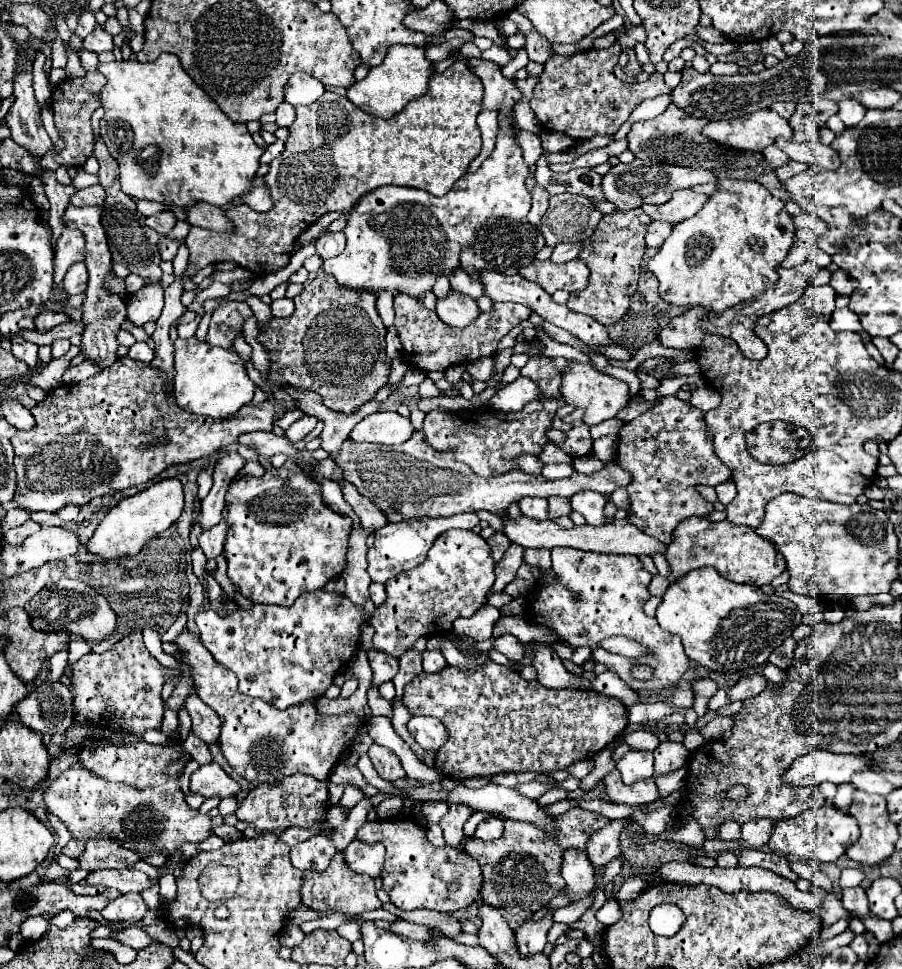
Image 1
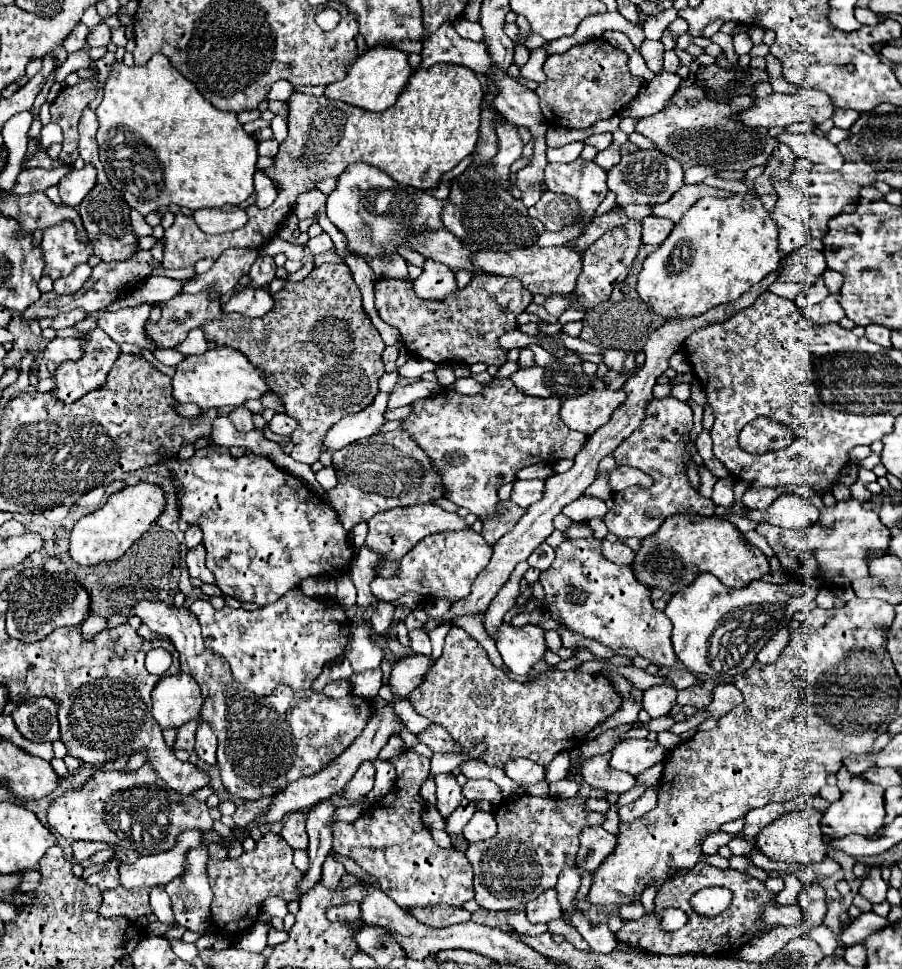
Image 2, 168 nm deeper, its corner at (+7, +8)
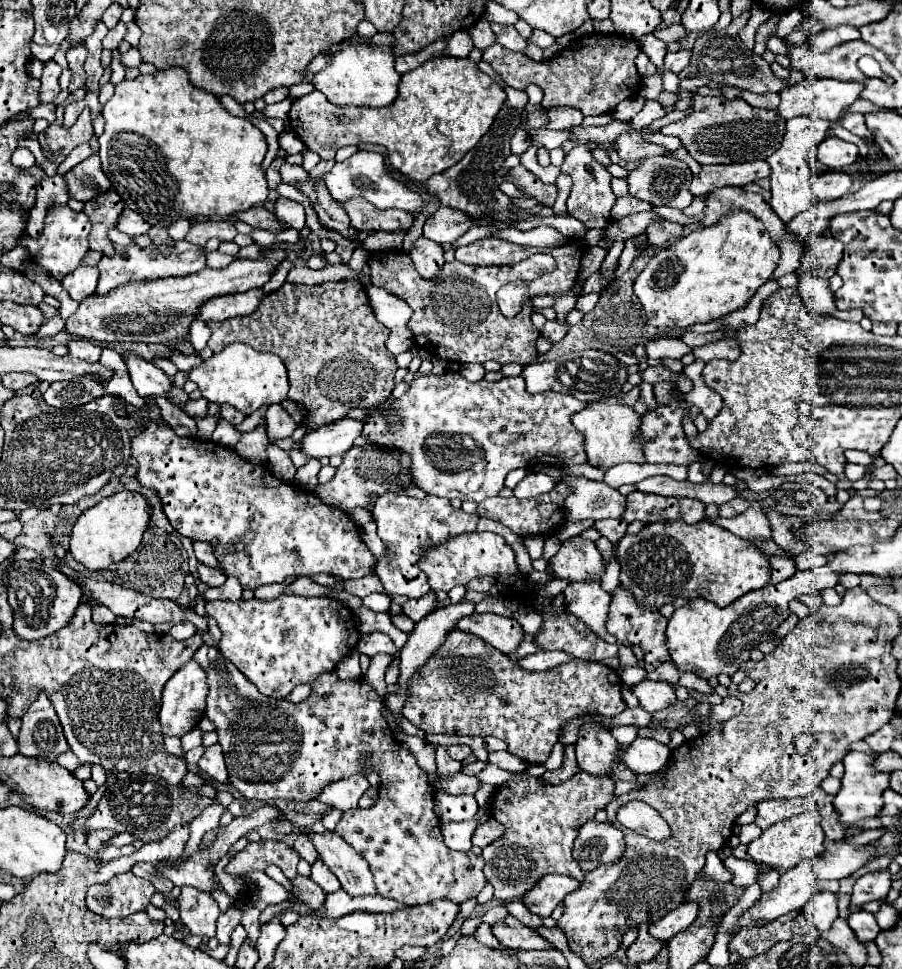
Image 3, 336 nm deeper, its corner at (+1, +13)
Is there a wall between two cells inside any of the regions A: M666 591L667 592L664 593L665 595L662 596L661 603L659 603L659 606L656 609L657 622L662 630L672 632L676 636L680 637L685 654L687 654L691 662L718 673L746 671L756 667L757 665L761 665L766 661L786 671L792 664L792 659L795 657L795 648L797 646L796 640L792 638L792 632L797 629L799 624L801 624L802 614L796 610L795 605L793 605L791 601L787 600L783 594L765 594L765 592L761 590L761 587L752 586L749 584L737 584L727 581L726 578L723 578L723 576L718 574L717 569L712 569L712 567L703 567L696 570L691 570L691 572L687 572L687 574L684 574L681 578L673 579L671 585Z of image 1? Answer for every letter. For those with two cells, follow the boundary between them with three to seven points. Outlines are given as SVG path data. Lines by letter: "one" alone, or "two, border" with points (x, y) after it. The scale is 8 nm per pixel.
A: two, border (791, 636), (789, 635), (770, 652), (768, 660)

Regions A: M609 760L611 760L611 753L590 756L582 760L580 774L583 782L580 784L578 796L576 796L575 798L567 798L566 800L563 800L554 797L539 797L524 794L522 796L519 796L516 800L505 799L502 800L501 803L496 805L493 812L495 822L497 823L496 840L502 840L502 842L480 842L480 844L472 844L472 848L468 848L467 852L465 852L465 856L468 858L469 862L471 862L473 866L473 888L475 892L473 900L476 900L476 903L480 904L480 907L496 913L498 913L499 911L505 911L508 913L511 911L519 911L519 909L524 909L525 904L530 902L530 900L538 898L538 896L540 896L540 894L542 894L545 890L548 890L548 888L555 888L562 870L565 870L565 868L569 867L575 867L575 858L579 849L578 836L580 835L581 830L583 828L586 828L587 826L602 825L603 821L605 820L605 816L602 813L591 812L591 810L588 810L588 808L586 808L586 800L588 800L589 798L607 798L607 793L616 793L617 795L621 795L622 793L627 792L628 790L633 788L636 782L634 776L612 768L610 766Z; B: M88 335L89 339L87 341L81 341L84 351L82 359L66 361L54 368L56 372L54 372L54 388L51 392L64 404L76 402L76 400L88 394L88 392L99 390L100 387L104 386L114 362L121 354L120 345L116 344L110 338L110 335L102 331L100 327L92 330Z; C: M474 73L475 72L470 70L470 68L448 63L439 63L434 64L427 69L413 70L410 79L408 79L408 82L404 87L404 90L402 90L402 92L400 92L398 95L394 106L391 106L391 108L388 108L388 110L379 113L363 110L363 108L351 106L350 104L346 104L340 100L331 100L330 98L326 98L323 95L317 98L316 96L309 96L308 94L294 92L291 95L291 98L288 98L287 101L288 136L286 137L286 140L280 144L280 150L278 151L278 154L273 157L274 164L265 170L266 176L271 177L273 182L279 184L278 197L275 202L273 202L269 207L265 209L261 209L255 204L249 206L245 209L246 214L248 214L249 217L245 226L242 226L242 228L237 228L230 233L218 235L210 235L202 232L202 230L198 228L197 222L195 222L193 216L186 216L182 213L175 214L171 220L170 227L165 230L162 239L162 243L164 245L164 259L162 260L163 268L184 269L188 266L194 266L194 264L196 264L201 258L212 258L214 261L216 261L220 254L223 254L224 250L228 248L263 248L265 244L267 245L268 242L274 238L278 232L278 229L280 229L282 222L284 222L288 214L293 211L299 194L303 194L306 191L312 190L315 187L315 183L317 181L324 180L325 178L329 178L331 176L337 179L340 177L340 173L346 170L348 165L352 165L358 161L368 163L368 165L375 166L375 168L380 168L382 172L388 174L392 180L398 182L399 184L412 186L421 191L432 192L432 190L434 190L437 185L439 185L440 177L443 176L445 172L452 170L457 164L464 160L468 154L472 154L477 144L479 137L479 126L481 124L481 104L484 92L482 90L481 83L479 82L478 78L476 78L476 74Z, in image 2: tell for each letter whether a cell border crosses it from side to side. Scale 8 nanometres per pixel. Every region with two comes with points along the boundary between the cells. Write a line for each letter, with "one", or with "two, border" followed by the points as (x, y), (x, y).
A: two, border (583, 782), (585, 781), (593, 787), (601, 788), (606, 793)
B: one
C: one

